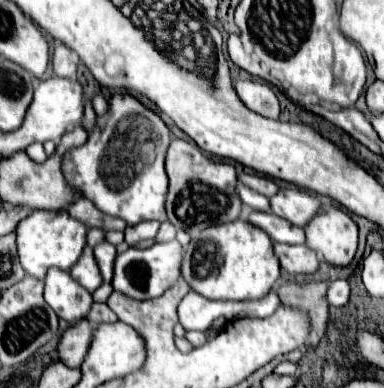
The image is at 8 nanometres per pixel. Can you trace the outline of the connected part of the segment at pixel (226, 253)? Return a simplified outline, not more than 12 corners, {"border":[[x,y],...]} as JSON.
{"border":[[244,220],[184,250],[182,278],[210,300],[262,298],[280,264]]}

